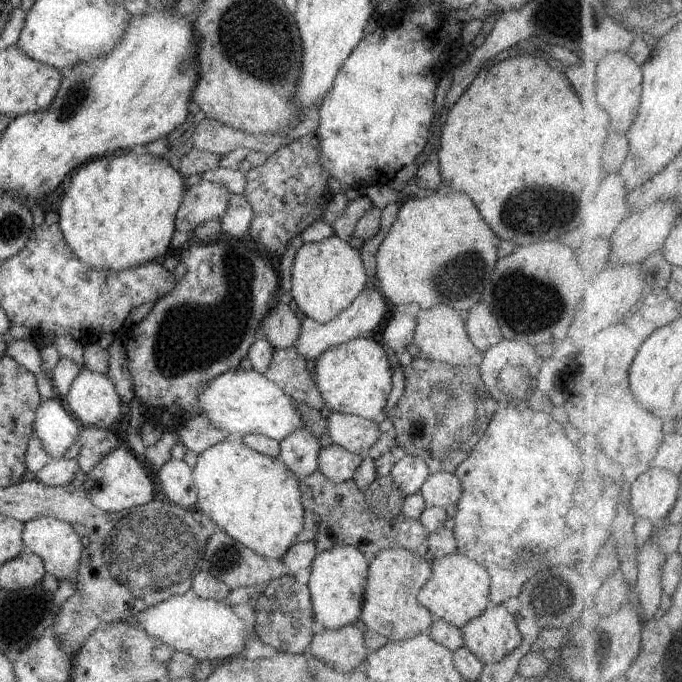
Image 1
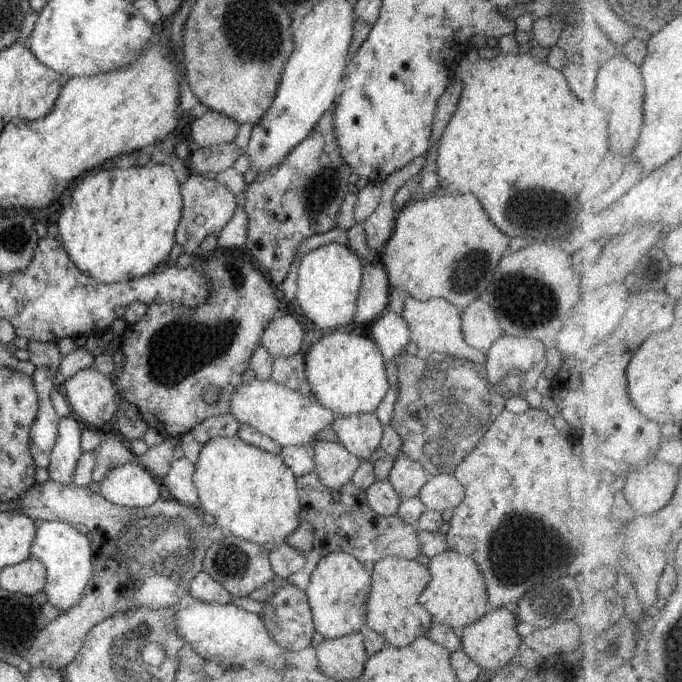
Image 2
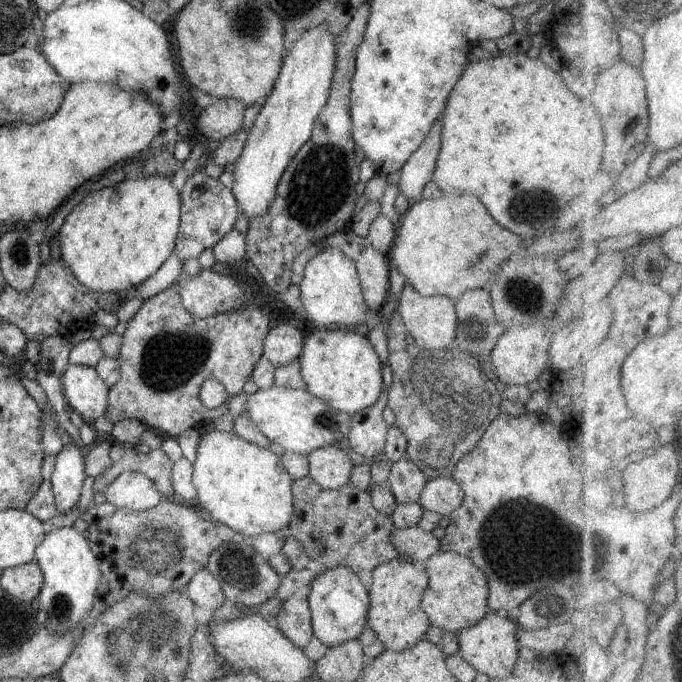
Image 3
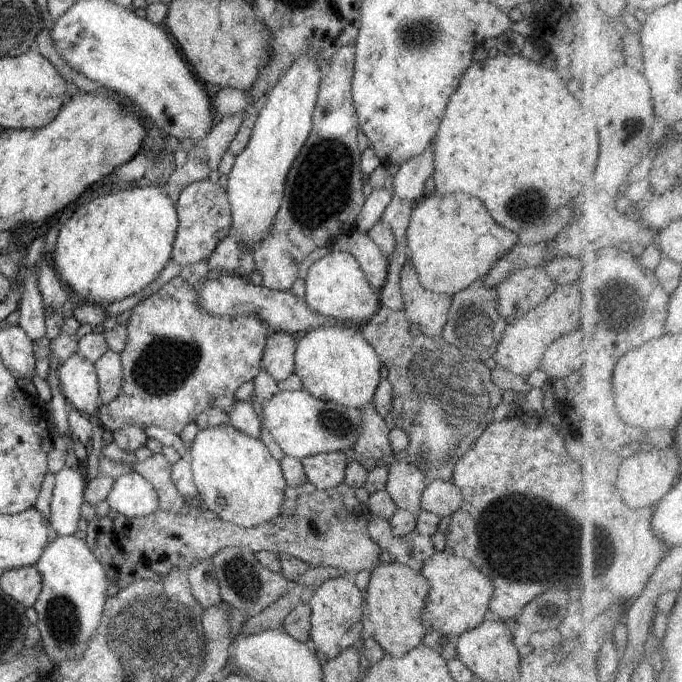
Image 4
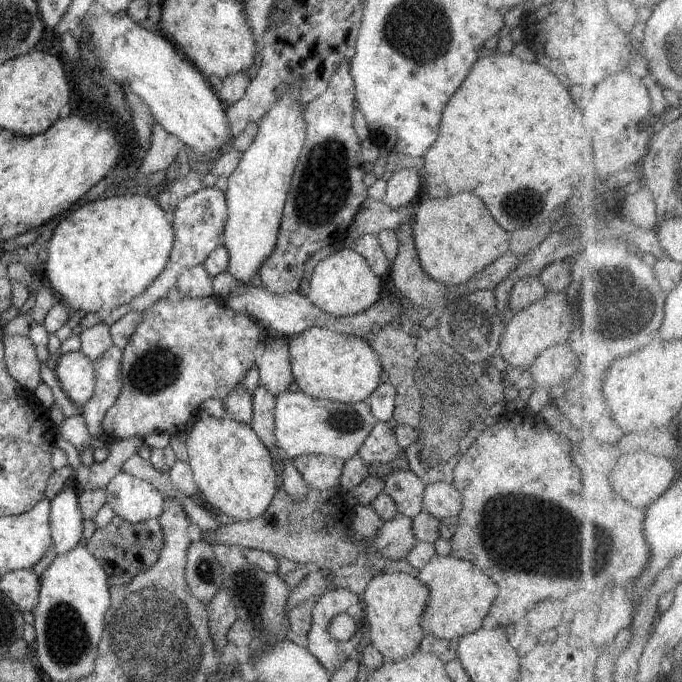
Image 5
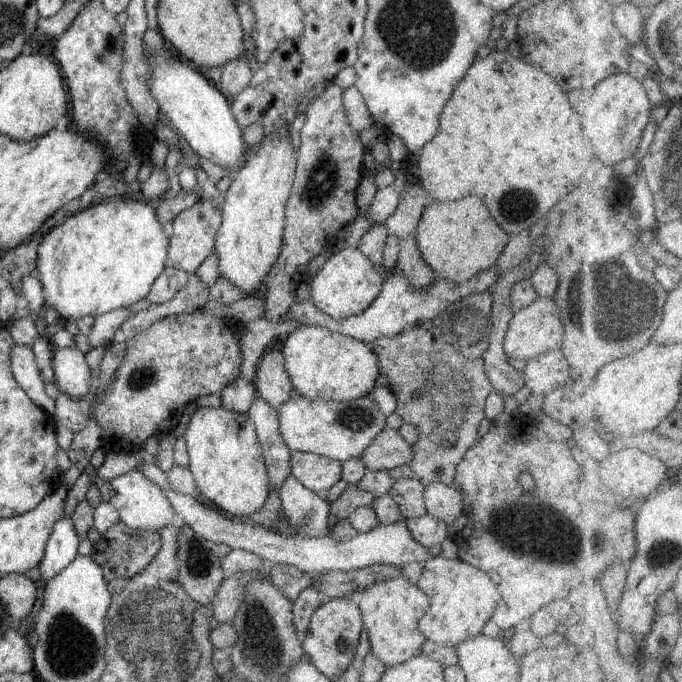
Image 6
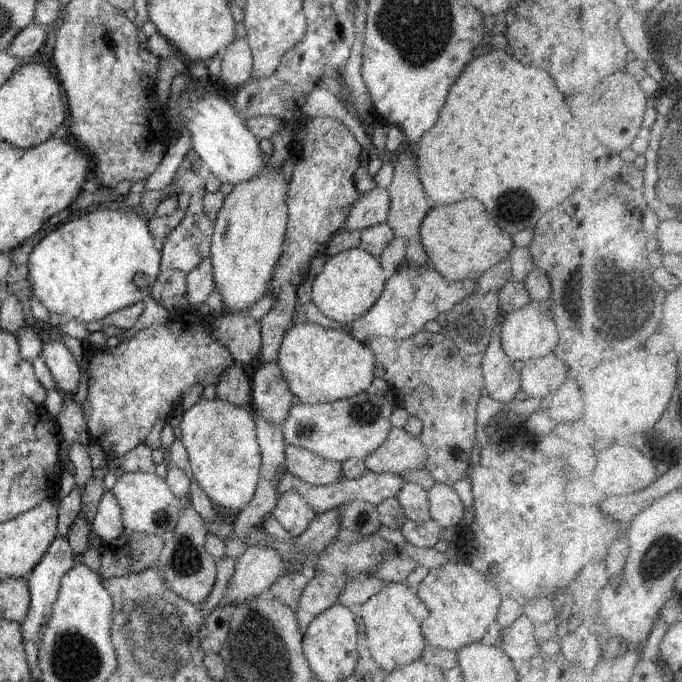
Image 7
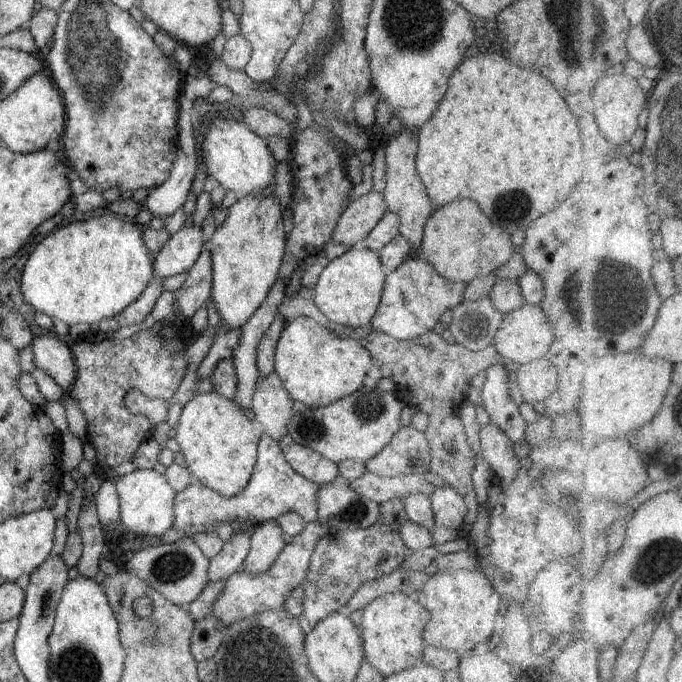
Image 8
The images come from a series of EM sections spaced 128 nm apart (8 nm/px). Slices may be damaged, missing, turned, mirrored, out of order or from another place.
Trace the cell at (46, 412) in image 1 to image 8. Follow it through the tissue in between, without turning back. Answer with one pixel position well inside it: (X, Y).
(47, 584)

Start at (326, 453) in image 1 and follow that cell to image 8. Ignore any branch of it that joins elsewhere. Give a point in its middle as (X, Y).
(310, 464)

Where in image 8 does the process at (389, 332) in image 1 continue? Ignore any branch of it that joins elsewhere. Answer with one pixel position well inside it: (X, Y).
(349, 291)

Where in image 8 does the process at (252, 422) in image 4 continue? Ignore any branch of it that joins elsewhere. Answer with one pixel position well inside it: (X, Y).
(216, 441)

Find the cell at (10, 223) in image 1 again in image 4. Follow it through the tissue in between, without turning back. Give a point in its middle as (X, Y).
(33, 315)

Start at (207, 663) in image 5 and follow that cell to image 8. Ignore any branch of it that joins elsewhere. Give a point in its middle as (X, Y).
(160, 678)

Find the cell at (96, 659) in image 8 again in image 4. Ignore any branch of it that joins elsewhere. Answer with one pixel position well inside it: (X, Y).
(73, 599)

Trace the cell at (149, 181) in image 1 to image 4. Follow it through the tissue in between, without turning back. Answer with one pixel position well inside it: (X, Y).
(113, 248)

